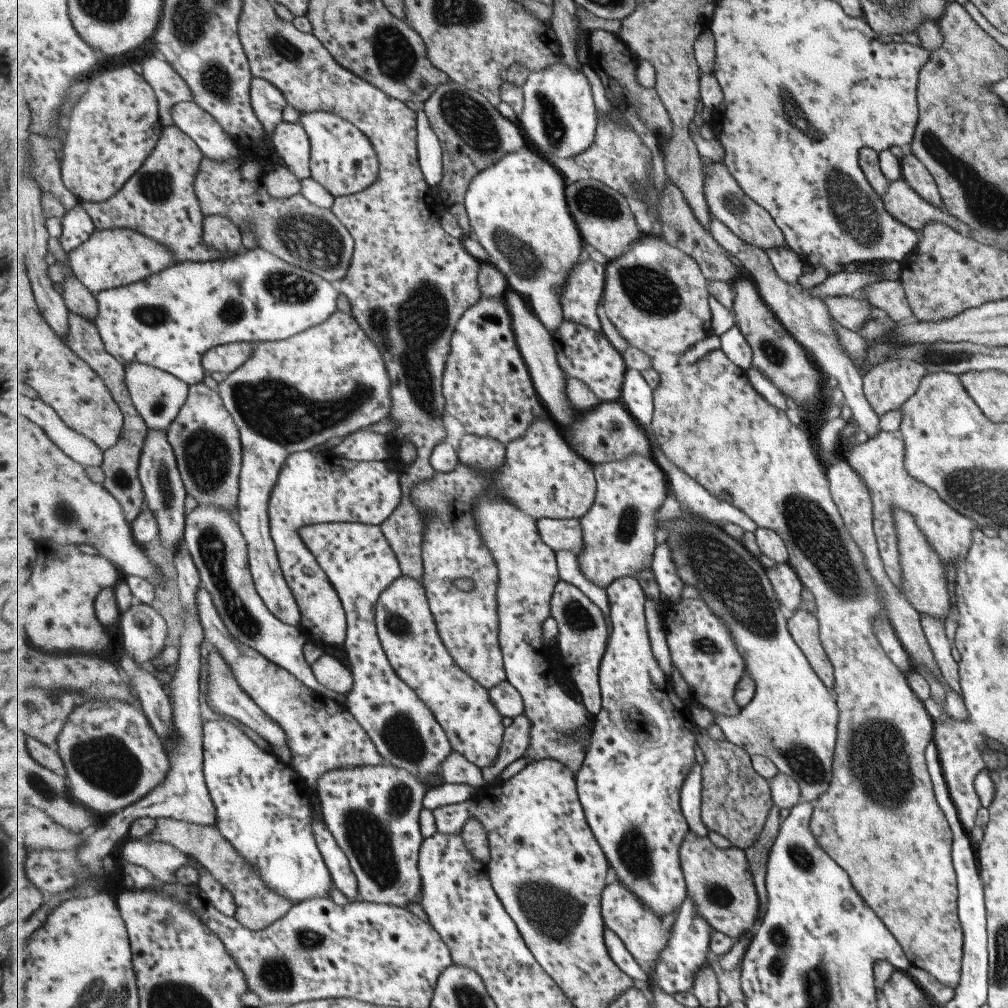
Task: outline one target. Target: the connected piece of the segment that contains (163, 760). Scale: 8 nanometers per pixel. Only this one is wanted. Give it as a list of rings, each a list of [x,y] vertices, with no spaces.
[[[83,701],[73,709],[58,736],[57,749],[66,766],[70,794],[90,811],[97,814],[115,814],[139,802],[162,785],[171,772],[172,764],[164,740],[152,727],[141,706],[125,701]]]

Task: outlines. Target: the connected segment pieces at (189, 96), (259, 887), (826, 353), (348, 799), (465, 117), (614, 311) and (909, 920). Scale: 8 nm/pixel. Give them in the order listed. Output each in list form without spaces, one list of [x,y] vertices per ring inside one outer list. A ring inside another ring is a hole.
[[[153,56],[143,62],[144,76],[151,83],[158,96],[161,108],[162,124],[175,125],[171,109],[181,101],[195,101],[194,92],[187,81],[174,69],[174,66],[162,56]]]
[[[160,818],[156,821],[157,828],[147,840],[172,844],[199,859],[206,870],[234,894],[234,899],[238,904],[238,912],[234,917],[248,929],[253,932],[265,930],[291,910],[294,904],[287,897],[278,895],[271,887],[268,887],[256,868],[252,867],[252,864],[232,847],[231,842],[217,827],[196,825],[179,819]]]
[[[711,215],[710,231],[725,247],[730,254],[737,257],[743,264],[744,270],[751,275],[756,284],[757,290],[767,303],[767,306],[775,313],[776,319],[783,325],[783,328],[810,353],[815,364],[825,377],[834,377],[838,387],[844,396],[844,404],[851,411],[851,418],[858,424],[858,430],[862,430],[869,437],[875,436],[880,430],[878,416],[871,410],[869,403],[862,393],[862,375],[854,367],[852,360],[838,346],[834,329],[830,324],[830,314],[821,299],[805,295],[798,285],[788,285],[783,282],[775,272],[775,265],[766,250],[757,248],[755,245],[747,244],[739,238],[722,220]]]
[[[386,762],[377,766],[338,768],[327,771],[318,780],[320,804],[317,806],[321,806],[326,825],[357,875],[358,900],[395,905],[404,909],[414,904],[422,904],[423,881],[419,861],[425,838],[422,833],[421,814],[424,810],[423,798],[431,787],[433,786],[422,777]]]
[[[452,80],[435,89],[424,103],[424,110],[443,150],[443,177],[437,190],[438,197],[445,211],[457,218],[465,236],[474,236],[465,201],[470,184],[480,172],[495,165],[507,153],[525,148],[525,138],[521,138],[523,134],[518,125],[505,118],[483,93]]]
[[[643,235],[631,244],[625,254],[606,264],[606,281],[602,294],[602,303],[611,322],[629,341],[631,347],[638,348],[647,354],[667,352],[683,356],[697,342],[715,335],[714,317],[710,305],[710,292],[706,274],[695,257],[689,256],[680,248],[667,242],[664,238]]]
[[[721,348],[710,352],[703,356],[701,360],[695,364],[681,366],[674,368],[671,373],[665,376],[665,382],[660,382],[660,385],[654,390],[654,415],[653,422],[651,423],[652,438],[660,445],[666,457],[675,463],[680,469],[683,469],[691,478],[694,478],[699,484],[702,484],[711,494],[722,501],[731,502],[733,506],[737,506],[748,517],[751,517],[758,527],[767,527],[768,529],[775,530],[776,533],[785,542],[787,550],[789,550],[788,565],[795,571],[797,578],[803,587],[807,588],[813,595],[815,610],[814,616],[819,616],[818,628],[823,628],[823,648],[827,648],[827,656],[831,656],[831,664],[833,665],[834,682],[832,691],[835,696],[839,696],[839,710],[838,710],[838,723],[839,723],[839,748],[834,748],[835,751],[835,768],[831,775],[830,786],[827,787],[825,794],[819,799],[813,801],[813,816],[809,822],[809,829],[814,839],[823,852],[827,856],[831,856],[831,860],[835,860],[839,864],[839,868],[845,870],[845,874],[849,876],[853,888],[857,890],[857,894],[863,898],[863,902],[879,916],[881,922],[887,926],[887,930],[895,937],[897,944],[901,947],[905,956],[910,962],[929,972],[941,984],[954,988],[960,977],[960,960],[962,955],[962,930],[957,916],[957,887],[954,868],[952,865],[950,846],[951,837],[949,825],[945,820],[945,816],[941,812],[937,801],[935,800],[932,782],[928,775],[926,762],[924,759],[924,748],[932,738],[932,730],[934,729],[933,720],[923,707],[915,693],[909,688],[904,674],[889,660],[885,654],[882,646],[879,644],[877,637],[874,633],[874,617],[883,616],[882,604],[878,597],[878,588],[872,579],[872,576],[866,569],[866,564],[863,558],[861,549],[855,544],[855,541],[850,537],[849,531],[845,528],[839,512],[837,512],[837,505],[831,502],[829,498],[829,489],[827,488],[827,481],[825,480],[825,473],[821,462],[817,460],[811,442],[807,438],[805,432],[801,432],[799,428],[795,428],[793,424],[789,424],[789,420],[785,418],[783,411],[775,408],[752,384],[750,381],[749,373],[739,365],[731,362],[730,358],[722,351]]]

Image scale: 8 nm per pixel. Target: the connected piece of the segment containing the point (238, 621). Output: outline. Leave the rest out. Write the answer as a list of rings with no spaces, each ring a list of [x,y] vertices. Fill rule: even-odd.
[[[198,505],[186,516],[183,542],[199,569],[203,586],[211,593],[222,621],[231,634],[238,641],[262,652],[263,656],[292,672],[309,688],[344,704],[347,695],[341,695],[323,686],[306,659],[304,648],[307,634],[299,626],[285,624],[275,616],[258,593],[250,567],[249,544],[238,523],[237,509],[228,513],[214,506]]]

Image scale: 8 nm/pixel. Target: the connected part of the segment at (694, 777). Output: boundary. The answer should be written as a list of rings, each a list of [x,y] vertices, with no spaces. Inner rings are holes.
[[[698,764],[692,768],[690,777],[682,788],[682,809],[697,837],[707,838],[710,828],[702,817],[703,769]]]

